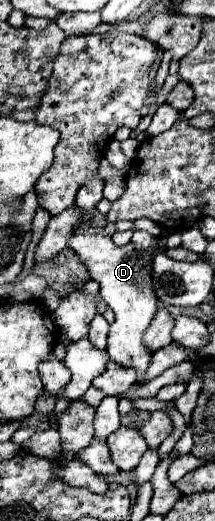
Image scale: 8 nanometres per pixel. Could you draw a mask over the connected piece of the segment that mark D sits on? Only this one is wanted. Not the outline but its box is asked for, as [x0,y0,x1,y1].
[67,233,165,379]

